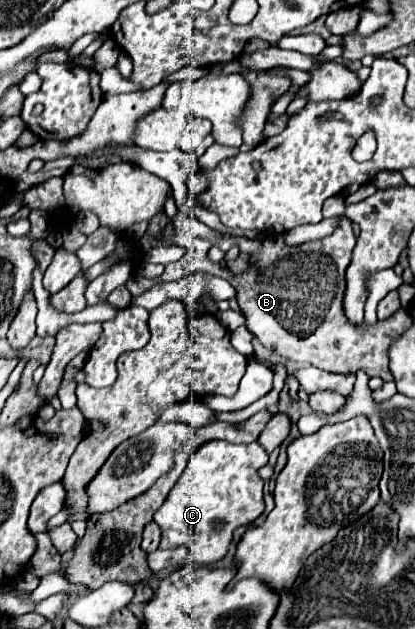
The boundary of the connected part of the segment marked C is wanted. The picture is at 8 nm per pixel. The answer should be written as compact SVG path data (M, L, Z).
M205 442L191 456L187 470L153 516L162 531L159 548L187 546L191 560L197 564L213 564L221 560L229 548L233 530L253 522L263 512L263 480L257 476L257 470L267 462L269 454L259 442Z

